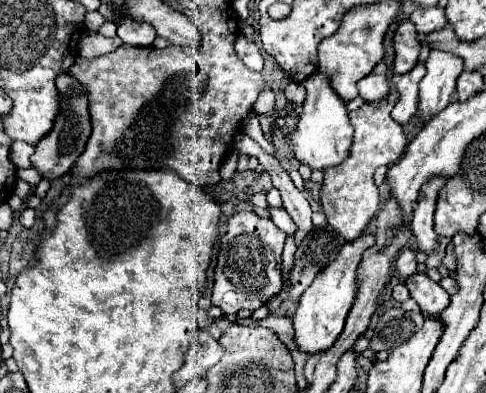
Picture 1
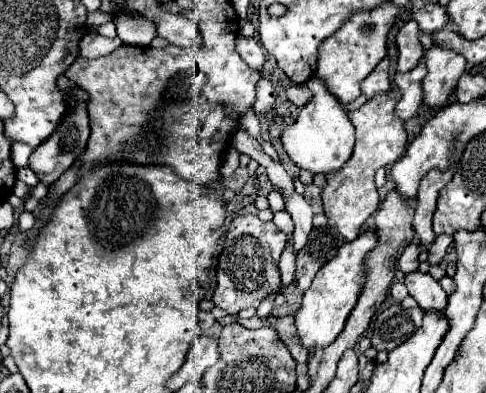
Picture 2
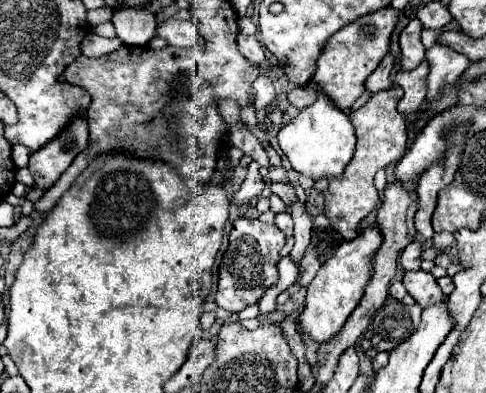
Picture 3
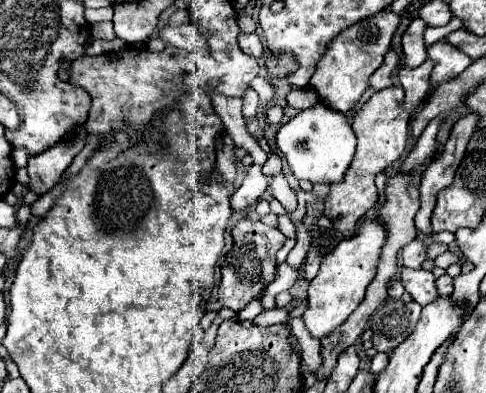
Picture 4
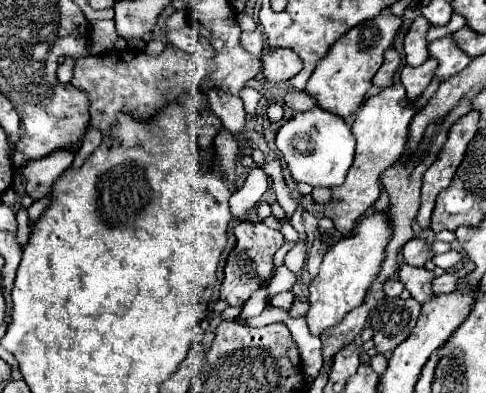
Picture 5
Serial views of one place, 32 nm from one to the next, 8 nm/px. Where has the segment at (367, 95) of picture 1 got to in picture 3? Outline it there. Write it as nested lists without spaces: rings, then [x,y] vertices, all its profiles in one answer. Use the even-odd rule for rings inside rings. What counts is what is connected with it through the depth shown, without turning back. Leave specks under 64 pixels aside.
[[[388,52],[382,60],[382,64],[370,74],[370,78],[366,80],[366,90],[368,92],[376,92],[376,90],[386,90],[392,86],[392,80],[390,80],[390,72],[392,72],[392,66],[394,66],[394,56]]]

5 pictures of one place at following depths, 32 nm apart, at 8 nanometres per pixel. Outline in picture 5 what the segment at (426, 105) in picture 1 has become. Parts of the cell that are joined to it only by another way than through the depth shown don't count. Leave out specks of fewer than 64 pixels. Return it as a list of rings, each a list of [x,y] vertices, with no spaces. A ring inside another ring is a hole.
[[[446,34],[446,36],[430,42],[428,50],[430,50],[430,56],[438,60],[436,76],[440,80],[446,80],[446,78],[458,74],[460,70],[464,70],[470,64],[470,56],[456,46],[456,42],[452,40],[452,34]]]

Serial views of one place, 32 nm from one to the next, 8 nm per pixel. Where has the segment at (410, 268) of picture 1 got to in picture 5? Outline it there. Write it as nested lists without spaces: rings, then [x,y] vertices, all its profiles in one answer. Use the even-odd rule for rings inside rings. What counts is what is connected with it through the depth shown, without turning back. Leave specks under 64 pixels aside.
[[[412,238],[410,242],[406,242],[402,248],[402,254],[404,254],[406,264],[412,264],[412,266],[424,266],[428,260],[434,258],[430,244],[424,242],[422,238]]]

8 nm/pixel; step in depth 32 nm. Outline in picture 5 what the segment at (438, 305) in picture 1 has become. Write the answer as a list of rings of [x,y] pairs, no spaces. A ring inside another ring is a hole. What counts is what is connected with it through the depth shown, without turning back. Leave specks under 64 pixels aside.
[[[402,262],[400,270],[398,270],[398,278],[404,284],[404,288],[412,294],[412,298],[416,298],[420,304],[432,298],[432,290],[430,290],[432,280],[434,280],[432,270],[410,266],[410,264]]]

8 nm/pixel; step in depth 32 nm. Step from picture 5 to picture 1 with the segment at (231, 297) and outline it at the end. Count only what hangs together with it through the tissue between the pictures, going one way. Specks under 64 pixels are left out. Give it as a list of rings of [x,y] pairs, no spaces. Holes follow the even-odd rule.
[[[236,212],[228,224],[226,234],[222,236],[222,246],[218,254],[212,304],[222,308],[224,314],[236,316],[242,308],[256,310],[272,296],[282,292],[282,248],[286,234],[276,228],[272,220],[262,220],[254,212]]]

